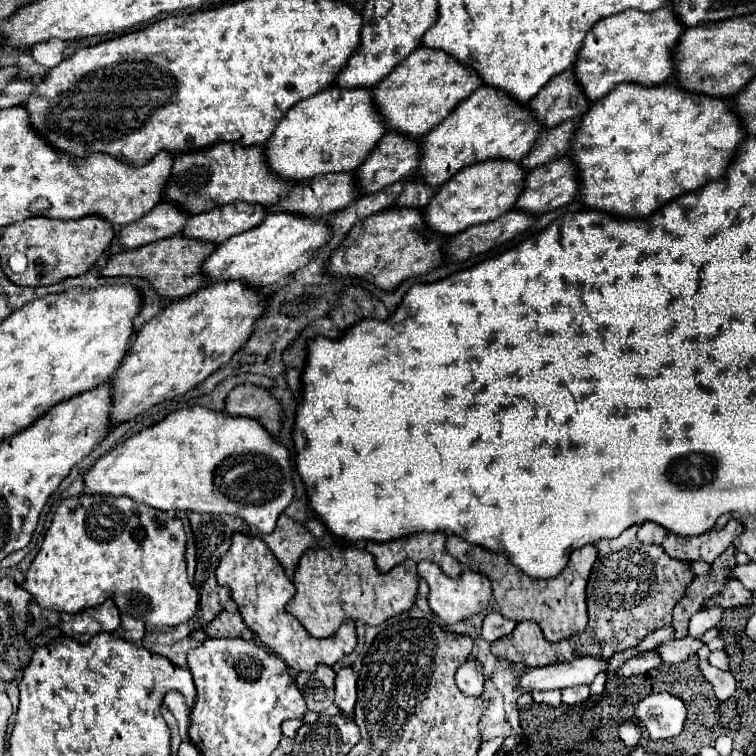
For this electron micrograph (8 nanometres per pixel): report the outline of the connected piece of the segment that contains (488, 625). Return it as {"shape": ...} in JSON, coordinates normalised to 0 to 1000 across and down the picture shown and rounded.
{"shape":[[[648,810],[638,825],[638,844],[643,849],[656,849],[664,841],[672,841],[683,831],[683,823],[667,817],[661,810]]]}

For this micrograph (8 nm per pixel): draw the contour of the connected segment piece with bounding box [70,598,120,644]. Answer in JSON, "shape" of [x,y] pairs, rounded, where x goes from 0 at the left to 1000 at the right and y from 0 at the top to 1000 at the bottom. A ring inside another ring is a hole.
{"shape":[[[143,791],[135,802],[111,807],[108,812],[101,812],[93,820],[93,833],[98,839],[98,847],[116,852],[122,841],[130,836],[151,836],[159,828],[159,810],[148,791]],[[101,815],[108,815],[108,820],[98,820]]]}

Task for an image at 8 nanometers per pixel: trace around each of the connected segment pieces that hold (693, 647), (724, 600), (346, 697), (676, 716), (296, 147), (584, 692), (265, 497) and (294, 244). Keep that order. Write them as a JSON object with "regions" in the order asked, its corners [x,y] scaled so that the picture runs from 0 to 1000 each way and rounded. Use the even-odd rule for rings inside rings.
{"regions":[[[[899,844],[899,847],[886,847],[878,852],[870,852],[865,857],[865,862],[873,868],[876,876],[881,878],[897,878],[902,873],[907,873],[913,865],[921,865],[921,860],[929,854],[929,849],[923,844]]],[[[966,767],[955,778],[955,783],[944,786],[944,791],[931,796],[931,804],[955,802],[958,807],[971,807],[971,804],[979,804],[979,802],[992,802],[992,791],[995,791],[992,780],[987,780],[976,767]]],[[[450,884],[444,889],[444,934],[452,939],[452,944],[466,947],[468,942],[468,929],[472,926],[472,893],[466,889],[466,884]]],[[[884,915],[860,918],[841,931],[839,952],[857,966],[862,979],[884,979],[902,968],[907,934]]],[[[437,114],[378,148],[360,180],[349,188],[349,206],[365,233],[378,241],[399,241],[421,230],[463,228],[481,214],[505,180],[508,159],[492,138],[489,116],[458,119]]],[[[778,907],[746,910],[743,913],[743,929],[746,931],[770,931],[775,923],[778,923]]],[[[267,537],[241,540],[222,548],[214,558],[185,569],[172,577],[164,587],[138,601],[111,630],[114,651],[172,656],[206,675],[230,677],[278,677],[278,680],[307,680],[325,688],[333,698],[347,706],[357,706],[365,698],[368,683],[384,669],[389,659],[389,614],[384,595],[362,582],[354,569],[333,553],[304,550]]],[[[354,283],[349,294],[328,307],[307,312],[296,323],[286,325],[283,333],[267,347],[267,362],[278,373],[317,370],[320,376],[341,384],[357,384],[373,368],[389,357],[405,352],[415,333],[423,331],[437,315],[437,302],[429,291],[381,283]]]]}

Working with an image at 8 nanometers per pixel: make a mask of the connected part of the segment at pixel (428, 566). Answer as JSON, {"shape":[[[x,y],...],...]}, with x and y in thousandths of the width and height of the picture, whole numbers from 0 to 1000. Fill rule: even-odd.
{"shape":[[[556,743],[553,746],[553,759],[566,770],[569,775],[569,786],[566,786],[566,796],[569,796],[569,804],[571,810],[590,825],[601,825],[601,823],[608,823],[608,820],[616,820],[632,810],[638,810],[648,791],[651,791],[651,775],[648,775],[648,767],[646,762],[635,759],[635,757],[624,757],[624,754],[616,754],[608,759],[608,765],[593,765],[582,749],[577,749],[574,743]]]}

